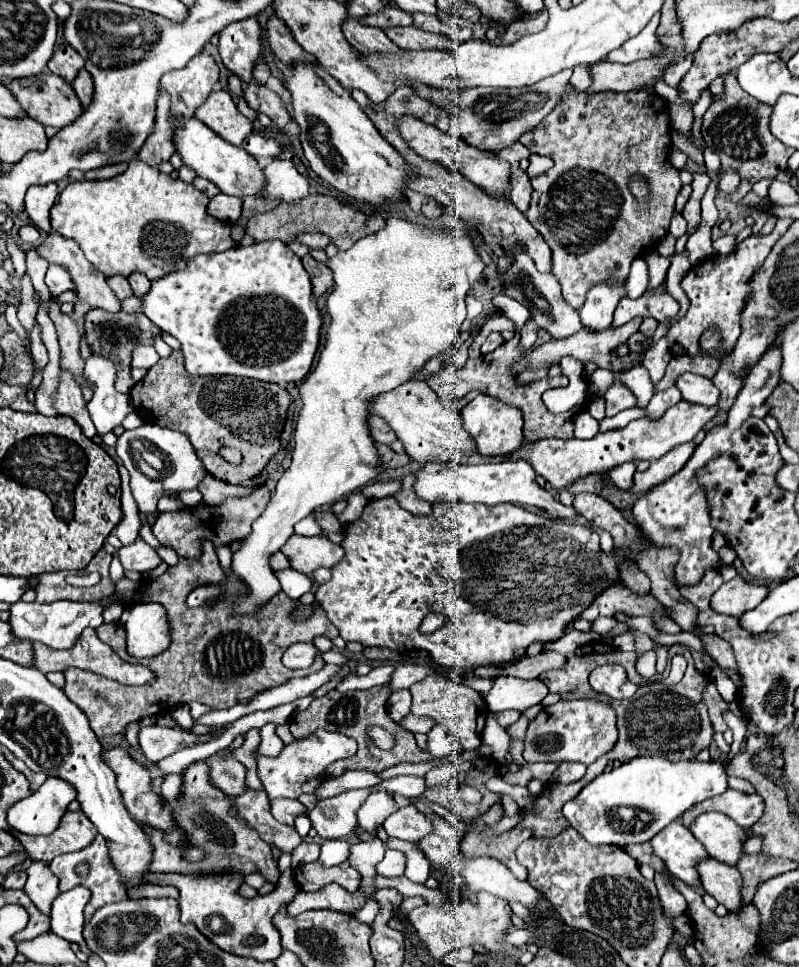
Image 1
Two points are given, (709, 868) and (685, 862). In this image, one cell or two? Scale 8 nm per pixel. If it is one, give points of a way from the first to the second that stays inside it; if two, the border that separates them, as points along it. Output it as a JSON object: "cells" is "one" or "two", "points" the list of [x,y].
{"cells":"two","points":[[700,888],[699,874],[696,870],[696,864],[698,864],[699,861],[707,859],[707,857],[710,856]]}

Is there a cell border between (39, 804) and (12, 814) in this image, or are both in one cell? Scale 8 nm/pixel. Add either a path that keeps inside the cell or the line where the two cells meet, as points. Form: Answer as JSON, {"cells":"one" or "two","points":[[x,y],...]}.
{"cells":"one","points":[[25,812]]}

